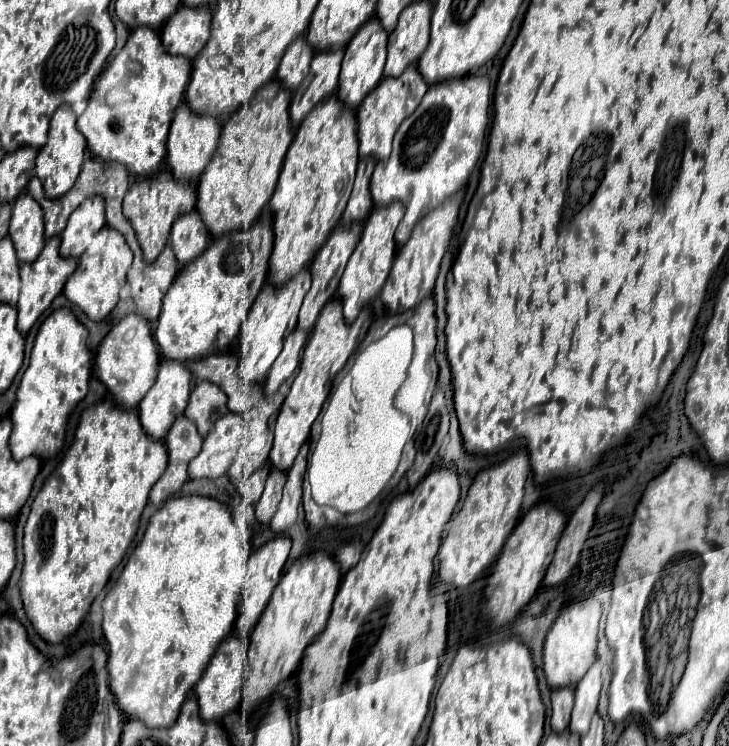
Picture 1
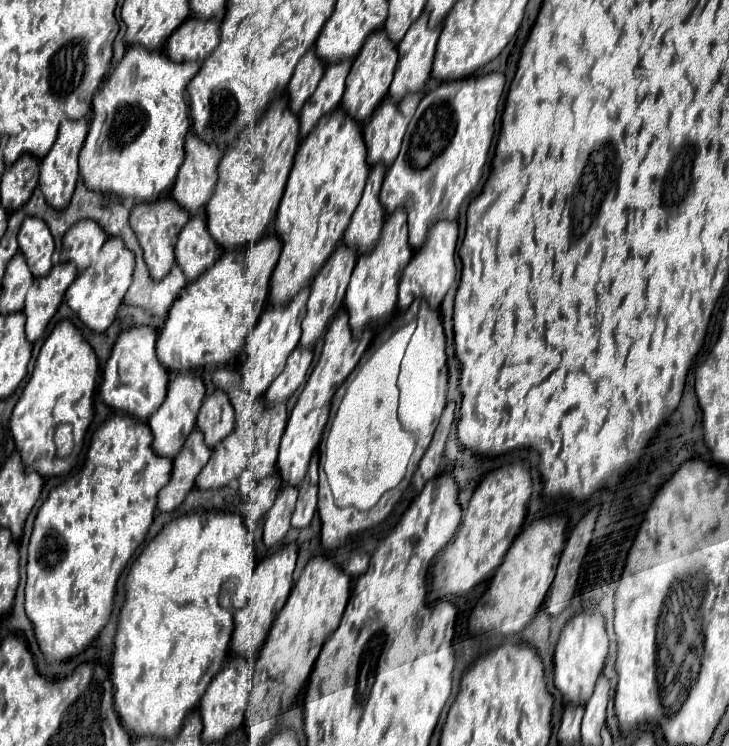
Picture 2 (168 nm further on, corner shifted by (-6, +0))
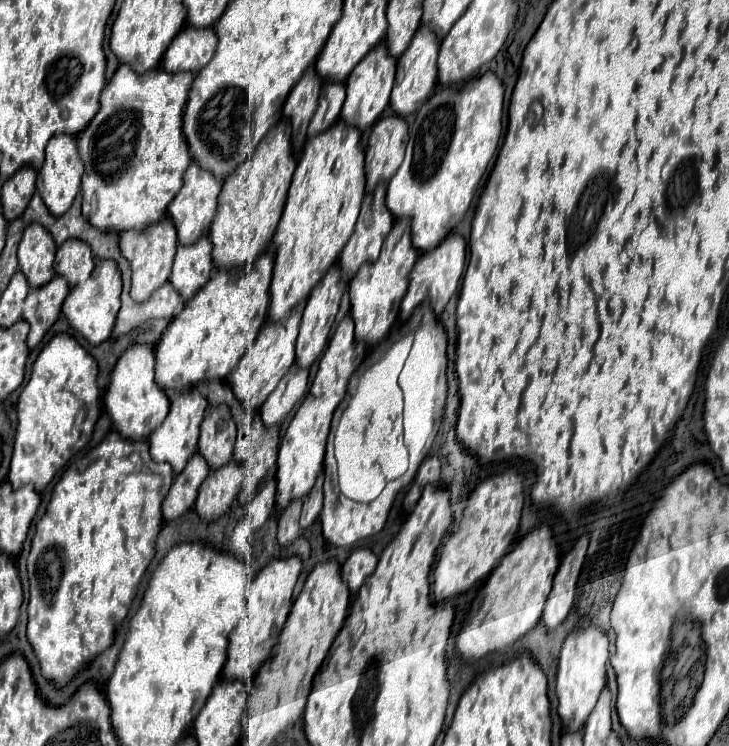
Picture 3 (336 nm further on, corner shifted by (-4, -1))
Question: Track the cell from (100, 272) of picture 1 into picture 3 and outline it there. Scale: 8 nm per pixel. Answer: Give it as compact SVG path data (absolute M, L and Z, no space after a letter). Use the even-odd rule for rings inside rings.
M96 260L96 266L90 274L90 278L84 284L78 284L70 290L68 298L62 304L62 312L66 314L68 322L90 342L100 344L104 342L112 328L120 306L120 292L122 292L122 272L116 262L102 262Z

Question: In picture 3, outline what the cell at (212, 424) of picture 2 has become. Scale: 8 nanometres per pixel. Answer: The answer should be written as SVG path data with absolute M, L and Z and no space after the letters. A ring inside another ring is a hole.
M212 406L200 426L198 450L212 468L222 466L234 454L236 424L228 406Z

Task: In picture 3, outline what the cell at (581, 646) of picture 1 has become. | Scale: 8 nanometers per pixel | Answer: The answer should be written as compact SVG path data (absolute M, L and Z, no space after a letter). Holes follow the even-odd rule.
M598 626L572 630L560 650L558 674L556 674L556 696L558 714L564 730L578 730L584 726L590 710L596 706L598 694L606 686L606 662L608 662L608 636Z

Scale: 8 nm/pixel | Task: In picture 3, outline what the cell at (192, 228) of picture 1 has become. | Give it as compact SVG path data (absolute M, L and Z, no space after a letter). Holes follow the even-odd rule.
M200 236L194 244L178 244L170 282L186 302L210 280L212 268L212 244L208 236Z

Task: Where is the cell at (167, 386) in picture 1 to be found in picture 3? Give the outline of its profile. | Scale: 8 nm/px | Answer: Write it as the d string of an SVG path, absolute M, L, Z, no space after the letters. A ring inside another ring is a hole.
M184 390L172 396L168 416L150 434L150 456L154 458L154 462L168 462L176 474L186 466L188 458L196 452L198 432L200 432L200 424L206 408L208 408L208 400L198 390Z

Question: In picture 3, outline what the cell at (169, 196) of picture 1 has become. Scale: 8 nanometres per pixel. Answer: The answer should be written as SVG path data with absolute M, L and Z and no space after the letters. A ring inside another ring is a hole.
M164 218L162 222L156 222L154 226L146 226L144 230L126 230L120 234L120 250L132 262L132 292L130 294L134 300L138 302L148 300L152 292L156 292L168 280L176 246L178 246L176 226L170 218Z

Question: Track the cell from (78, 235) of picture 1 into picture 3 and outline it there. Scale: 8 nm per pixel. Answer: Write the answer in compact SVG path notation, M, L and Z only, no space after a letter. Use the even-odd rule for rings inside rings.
M70 240L58 248L54 260L54 272L64 276L70 282L70 286L86 282L92 268L94 268L94 254L88 242Z

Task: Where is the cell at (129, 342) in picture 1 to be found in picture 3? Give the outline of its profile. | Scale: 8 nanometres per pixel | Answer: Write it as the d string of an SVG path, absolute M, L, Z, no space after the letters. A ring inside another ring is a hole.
M132 344L118 358L110 374L110 384L104 392L104 408L114 422L114 428L120 434L126 434L126 438L148 440L150 432L166 418L168 398L154 380L154 348L152 346Z

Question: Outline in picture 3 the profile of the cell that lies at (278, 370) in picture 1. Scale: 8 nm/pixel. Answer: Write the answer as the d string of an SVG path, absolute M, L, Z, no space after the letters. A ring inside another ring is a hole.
M292 366L276 390L266 398L266 402L260 408L260 418L264 424L274 426L280 424L280 420L294 408L294 404L306 394L308 388L308 370L300 366Z

